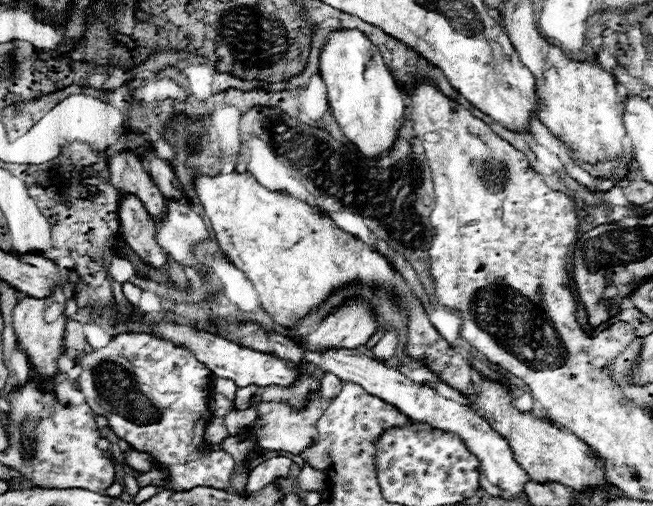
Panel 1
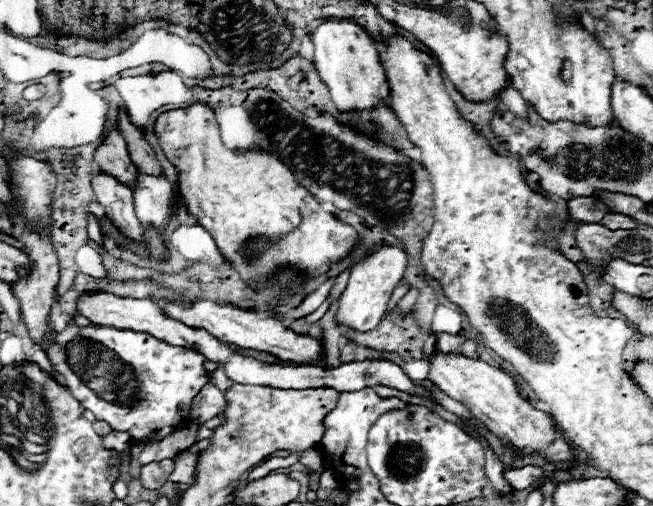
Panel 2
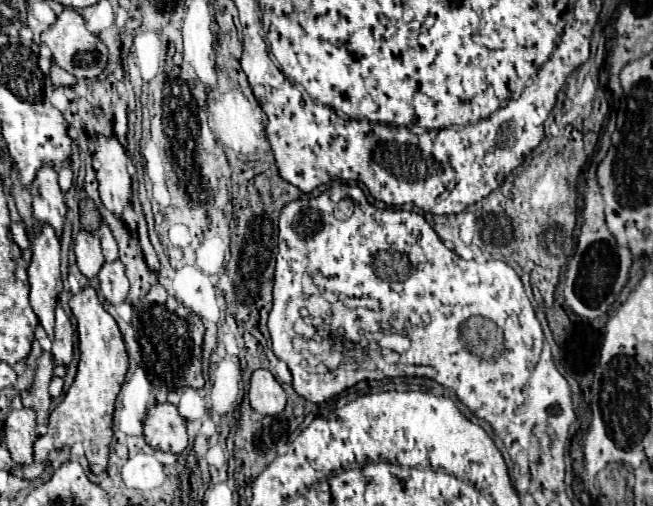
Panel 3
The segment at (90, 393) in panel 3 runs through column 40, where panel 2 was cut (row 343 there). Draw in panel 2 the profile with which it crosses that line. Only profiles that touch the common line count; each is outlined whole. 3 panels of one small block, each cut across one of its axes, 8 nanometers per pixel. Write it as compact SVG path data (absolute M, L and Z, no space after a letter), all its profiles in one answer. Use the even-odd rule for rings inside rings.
M440 334L438 338L438 350L442 354L448 354L448 352L460 352L462 350L462 344L466 342L466 336L450 336L450 334Z

